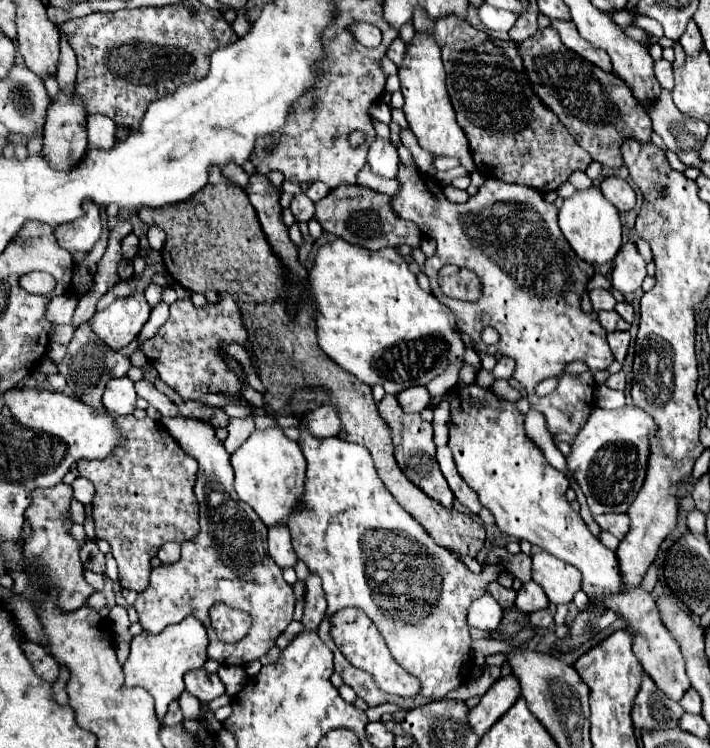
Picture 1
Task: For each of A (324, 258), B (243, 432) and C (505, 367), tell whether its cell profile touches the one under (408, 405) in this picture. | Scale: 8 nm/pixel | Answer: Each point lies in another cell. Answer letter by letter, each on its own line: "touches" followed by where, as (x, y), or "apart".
A: touches (410, 386)
B: apart
C: apart

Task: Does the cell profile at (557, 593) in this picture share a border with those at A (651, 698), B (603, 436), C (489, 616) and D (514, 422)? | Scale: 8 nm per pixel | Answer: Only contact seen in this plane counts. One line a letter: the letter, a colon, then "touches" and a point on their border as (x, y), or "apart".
A: apart
B: apart
C: apart
D: touches (564, 562)

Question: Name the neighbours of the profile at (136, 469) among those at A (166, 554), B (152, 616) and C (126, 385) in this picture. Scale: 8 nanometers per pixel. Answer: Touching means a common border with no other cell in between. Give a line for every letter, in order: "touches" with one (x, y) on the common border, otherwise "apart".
A: touches (167, 542)
B: touches (195, 477)
C: touches (123, 415)

